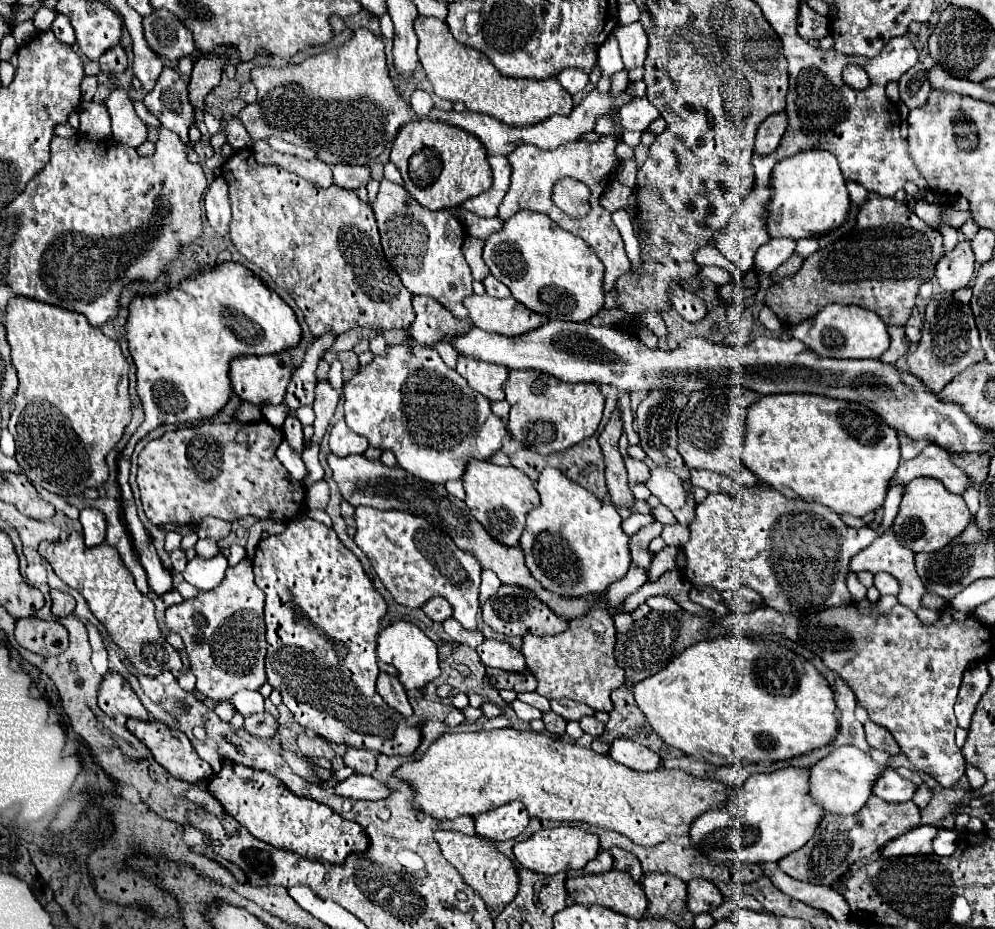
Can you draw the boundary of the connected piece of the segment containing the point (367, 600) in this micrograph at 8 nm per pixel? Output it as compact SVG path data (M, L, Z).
M292 521L280 535L262 539L252 559L256 585L266 595L266 675L272 689L280 691L282 703L292 711L294 721L332 743L346 743L358 749L374 749L384 755L410 755L420 745L418 725L390 709L376 691L376 635L388 603L362 569L358 557L342 545L334 529L314 521Z

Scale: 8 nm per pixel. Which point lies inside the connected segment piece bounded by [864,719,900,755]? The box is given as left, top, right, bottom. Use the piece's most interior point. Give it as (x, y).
(878, 738)

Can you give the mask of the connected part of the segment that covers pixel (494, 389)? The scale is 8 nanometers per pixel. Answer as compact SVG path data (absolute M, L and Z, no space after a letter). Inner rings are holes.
M458 357L456 371L468 381L468 385L482 393L490 401L504 401L504 381L508 377L508 369L500 365L490 365L486 361L478 361L472 357Z

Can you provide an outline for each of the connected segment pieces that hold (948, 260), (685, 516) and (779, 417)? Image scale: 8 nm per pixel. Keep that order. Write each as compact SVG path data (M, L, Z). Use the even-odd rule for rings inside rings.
M968 241L958 243L936 265L936 279L942 291L956 291L968 287L974 275L974 255Z
M684 481L684 485L686 485L686 489L688 489L688 497L690 497L690 501L688 501L688 505L686 507L682 507L682 509L678 509L678 511L674 511L674 515L676 515L676 519L678 519L678 523L680 525L684 525L684 527L690 527L690 523L694 521L694 507L696 507L696 501L694 501L694 497L692 497L692 485L688 483L688 481Z
M764 395L748 407L746 441L742 447L744 465L760 479L786 497L808 499L830 507L834 513L864 517L884 503L884 487L900 463L898 433L864 405L820 397L820 395Z

